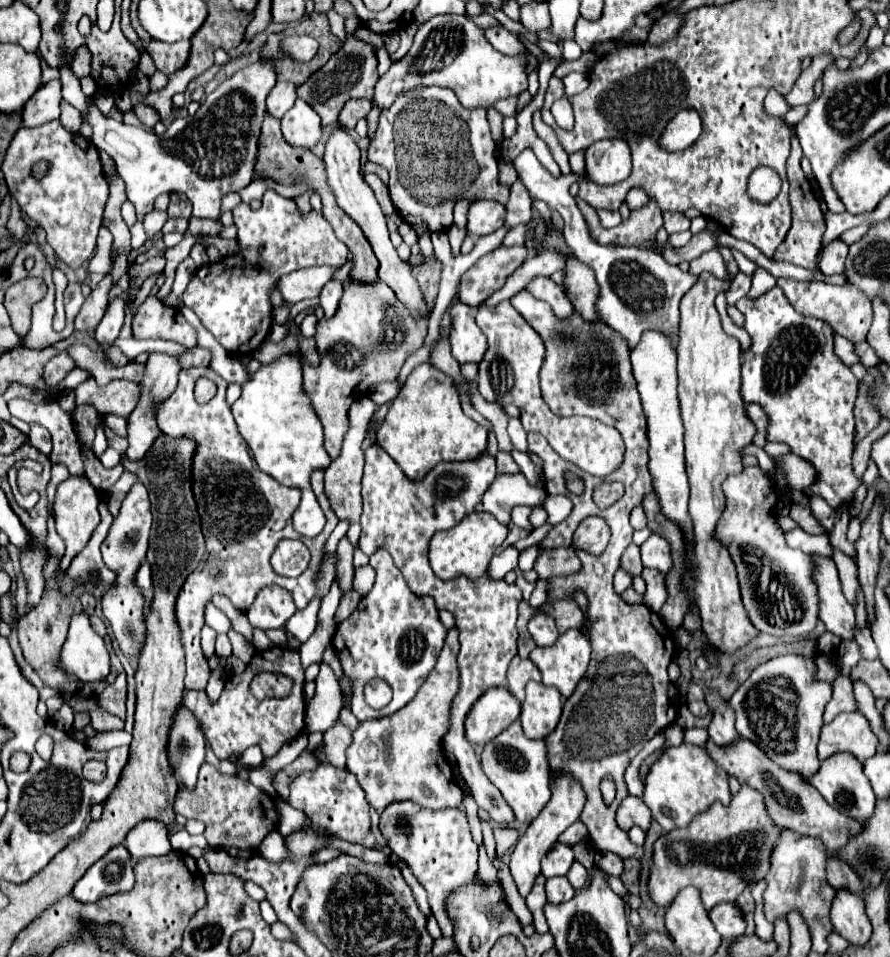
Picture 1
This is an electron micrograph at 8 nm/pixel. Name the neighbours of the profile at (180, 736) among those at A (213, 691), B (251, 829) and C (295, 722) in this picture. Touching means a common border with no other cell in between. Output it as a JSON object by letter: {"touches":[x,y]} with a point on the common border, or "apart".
{"A":"apart","B":{"touches":[196,780]},"C":{"touches":[198,722]}}

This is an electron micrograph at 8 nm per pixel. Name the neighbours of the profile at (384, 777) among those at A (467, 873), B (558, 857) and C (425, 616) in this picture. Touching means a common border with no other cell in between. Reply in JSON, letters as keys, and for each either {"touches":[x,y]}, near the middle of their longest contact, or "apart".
{"A":{"touches":[418,804]},"B":"apart","C":{"touches":[419,687]}}

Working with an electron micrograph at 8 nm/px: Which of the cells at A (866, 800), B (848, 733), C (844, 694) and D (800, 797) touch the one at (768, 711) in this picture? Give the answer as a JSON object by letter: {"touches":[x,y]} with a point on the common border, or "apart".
{"A":{"touches":[816,772]},"B":{"touches":[818,742]},"C":{"touches":[827,703]},"D":{"touches":[772,760]}}

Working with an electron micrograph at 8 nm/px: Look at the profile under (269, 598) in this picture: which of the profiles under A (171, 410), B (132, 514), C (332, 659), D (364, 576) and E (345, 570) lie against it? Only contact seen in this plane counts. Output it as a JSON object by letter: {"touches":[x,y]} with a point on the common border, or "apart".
{"A":{"touches":[279,586]},"B":"apart","C":"apart","D":"apart","E":"apart"}

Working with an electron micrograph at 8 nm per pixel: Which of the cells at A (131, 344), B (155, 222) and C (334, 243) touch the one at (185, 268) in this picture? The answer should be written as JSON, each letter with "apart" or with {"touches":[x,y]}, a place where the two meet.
{"A":"apart","B":"apart","C":{"touches":[186,287]}}

